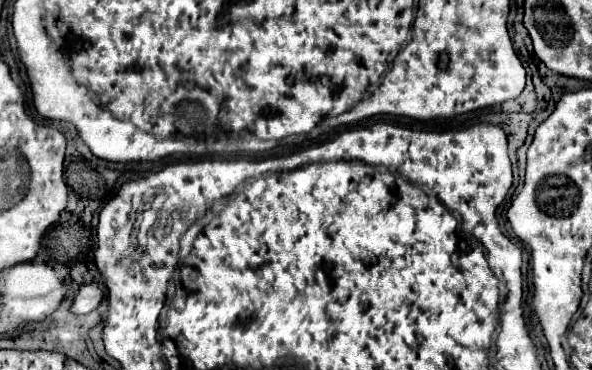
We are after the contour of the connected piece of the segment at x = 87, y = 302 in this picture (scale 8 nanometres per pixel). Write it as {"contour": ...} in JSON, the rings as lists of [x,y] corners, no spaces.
{"contour":[[[101,281],[83,283],[79,293],[75,295],[71,311],[77,315],[85,315],[85,313],[93,311],[103,301],[103,297],[105,297],[105,285]]]}

